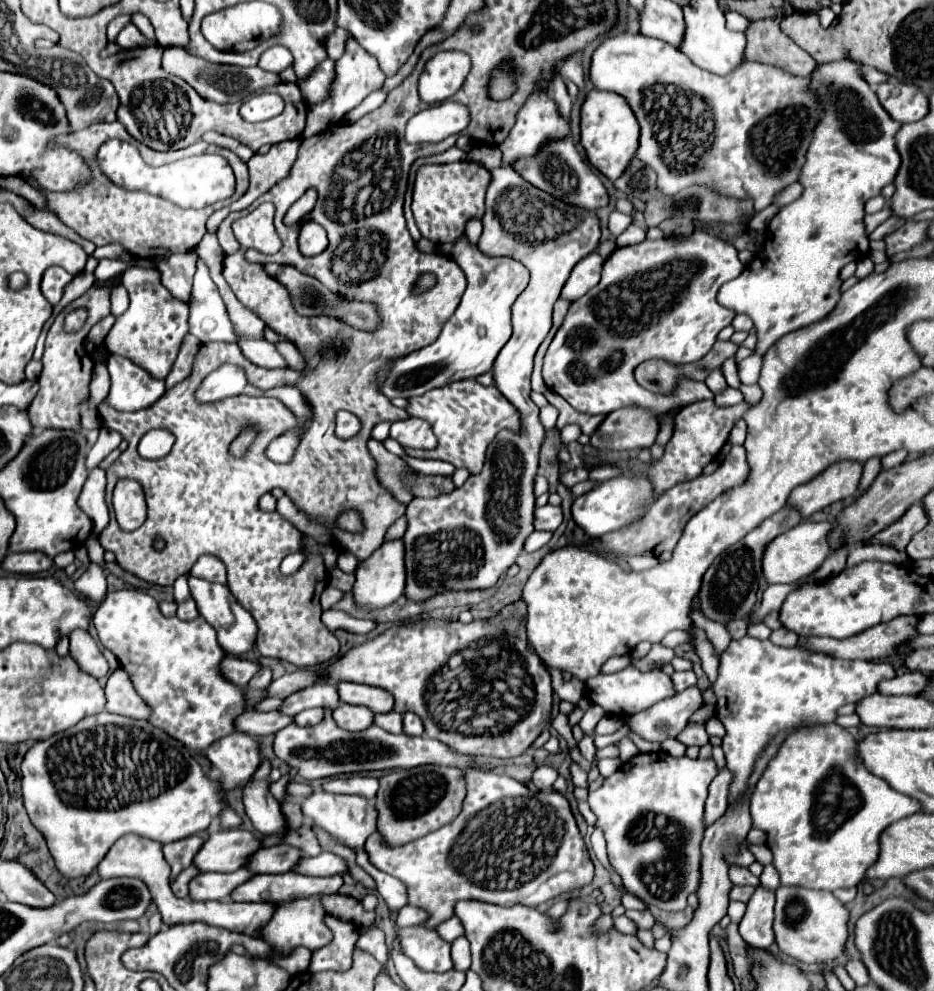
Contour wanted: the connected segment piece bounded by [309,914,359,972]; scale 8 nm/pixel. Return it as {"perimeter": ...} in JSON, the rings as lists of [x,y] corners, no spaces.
{"perimeter":[[[331,914],[325,916],[325,922],[333,932],[333,942],[313,952],[309,972],[325,972],[325,970],[345,972],[353,964],[353,948],[359,938],[359,932],[353,924],[343,922]]]}

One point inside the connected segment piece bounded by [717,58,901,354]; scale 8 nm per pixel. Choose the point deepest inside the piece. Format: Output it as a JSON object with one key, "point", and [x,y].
{"point":[794,281]}

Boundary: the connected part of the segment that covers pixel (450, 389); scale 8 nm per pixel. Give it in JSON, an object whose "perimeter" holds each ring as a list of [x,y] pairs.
{"perimeter":[[[457,380],[447,386],[429,390],[423,396],[413,396],[405,410],[413,418],[427,420],[439,440],[435,450],[405,448],[409,456],[445,460],[455,468],[467,468],[471,474],[477,474],[481,470],[487,444],[495,438],[499,430],[519,428],[519,412],[505,400],[505,396],[495,386],[483,386],[477,380]]]}

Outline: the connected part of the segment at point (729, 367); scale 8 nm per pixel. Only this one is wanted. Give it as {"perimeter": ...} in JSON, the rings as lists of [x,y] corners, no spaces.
{"perimeter":[[[731,356],[723,362],[723,376],[725,376],[729,386],[733,386],[733,388],[741,386],[741,380],[737,378],[737,360],[735,360],[735,356]]]}

